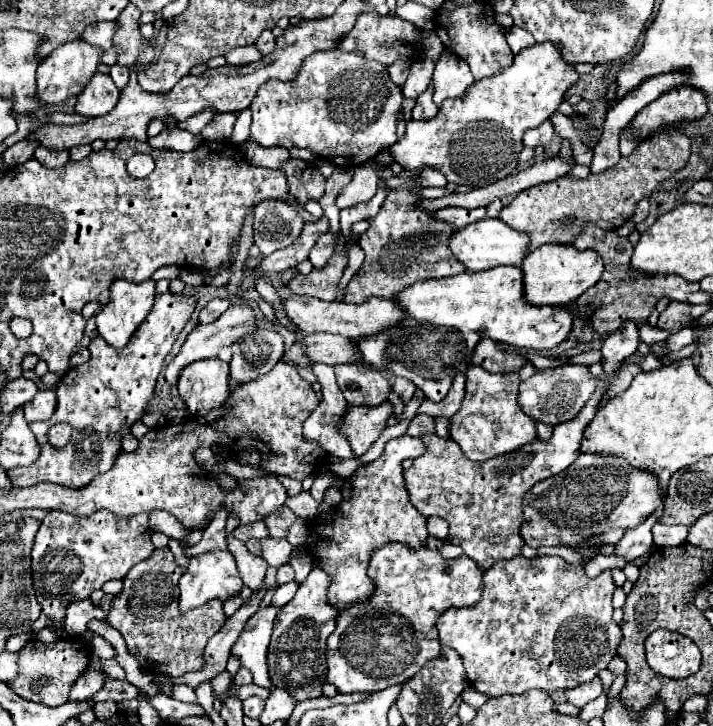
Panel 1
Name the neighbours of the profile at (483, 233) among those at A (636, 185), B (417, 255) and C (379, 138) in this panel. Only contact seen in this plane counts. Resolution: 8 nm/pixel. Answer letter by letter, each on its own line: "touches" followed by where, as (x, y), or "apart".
A: touches (516, 230)
B: touches (451, 251)
C: apart

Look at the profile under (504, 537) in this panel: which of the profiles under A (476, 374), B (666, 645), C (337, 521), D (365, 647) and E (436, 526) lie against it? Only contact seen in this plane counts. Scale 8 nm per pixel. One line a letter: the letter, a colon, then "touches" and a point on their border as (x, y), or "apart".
A: touches (489, 457)
B: apart
C: touches (410, 498)
D: touches (474, 561)
E: touches (444, 519)

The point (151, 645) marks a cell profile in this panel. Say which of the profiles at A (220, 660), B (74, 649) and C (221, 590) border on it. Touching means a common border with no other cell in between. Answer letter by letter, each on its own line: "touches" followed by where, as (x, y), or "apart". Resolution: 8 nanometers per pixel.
A: touches (203, 657)
B: apart
C: touches (196, 606)

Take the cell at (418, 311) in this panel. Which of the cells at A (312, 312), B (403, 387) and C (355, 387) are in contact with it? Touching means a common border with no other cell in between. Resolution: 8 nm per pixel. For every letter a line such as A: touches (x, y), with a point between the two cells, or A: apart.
A: touches (386, 328)
B: touches (406, 378)
C: touches (370, 367)

